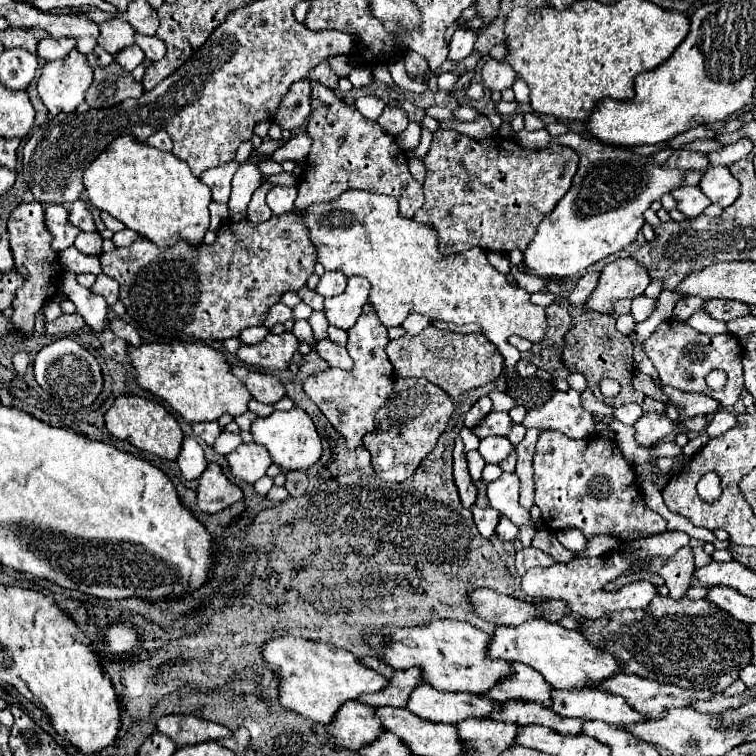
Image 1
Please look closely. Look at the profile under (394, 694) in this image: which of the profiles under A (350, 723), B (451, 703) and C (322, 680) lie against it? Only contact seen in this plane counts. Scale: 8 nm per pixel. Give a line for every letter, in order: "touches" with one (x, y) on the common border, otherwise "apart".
A: touches (367, 704)
B: touches (411, 693)
C: touches (377, 672)

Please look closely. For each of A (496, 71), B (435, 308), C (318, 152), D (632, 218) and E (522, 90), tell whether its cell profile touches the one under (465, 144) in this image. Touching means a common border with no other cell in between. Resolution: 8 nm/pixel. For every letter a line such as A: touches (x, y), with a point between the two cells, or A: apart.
A: apart
B: touches (437, 241)
C: touches (423, 201)
D: touches (564, 194)
E: apart

